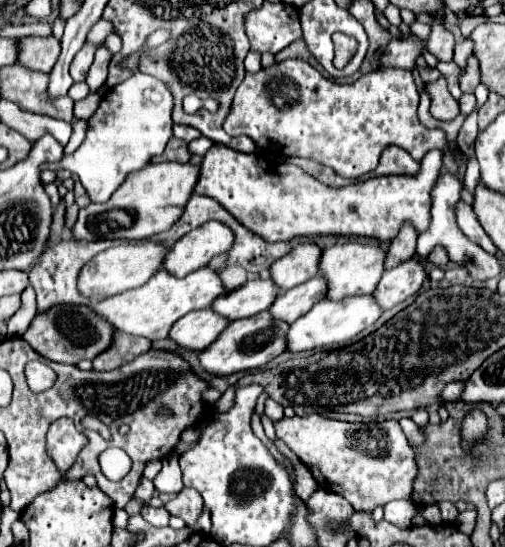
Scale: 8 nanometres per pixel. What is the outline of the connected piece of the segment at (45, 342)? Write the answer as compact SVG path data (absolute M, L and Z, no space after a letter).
M59 304L51 310L37 312L23 338L31 344L33 350L37 350L47 360L61 364L79 364L81 360L93 360L111 344L113 326L109 326L109 322L103 320L89 306Z

